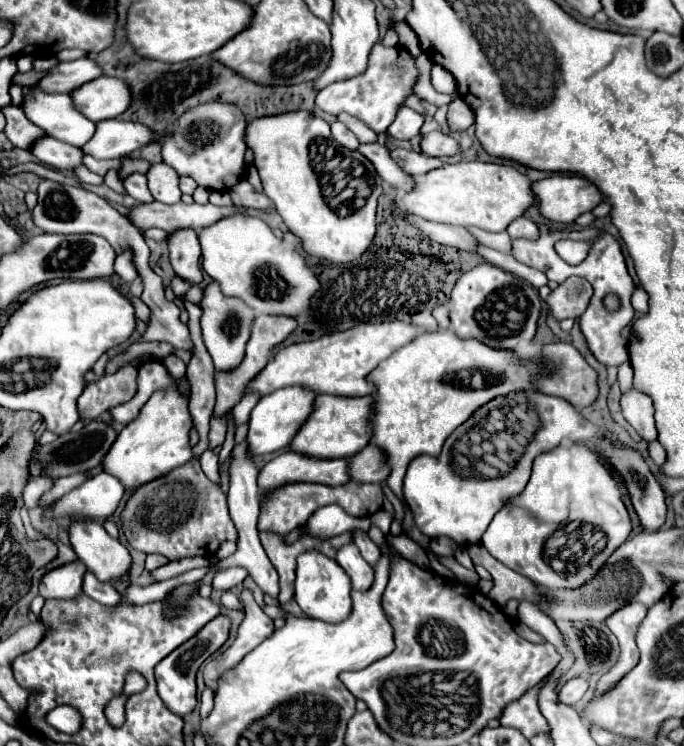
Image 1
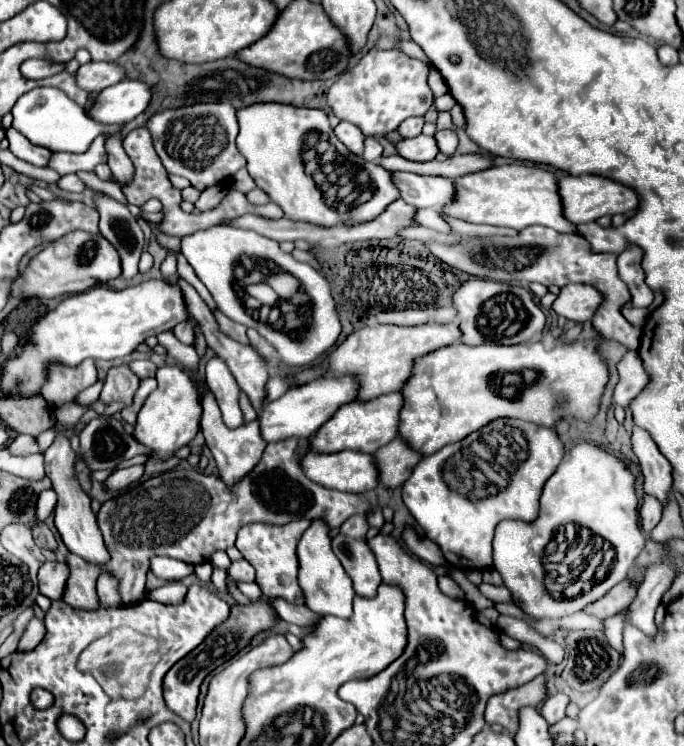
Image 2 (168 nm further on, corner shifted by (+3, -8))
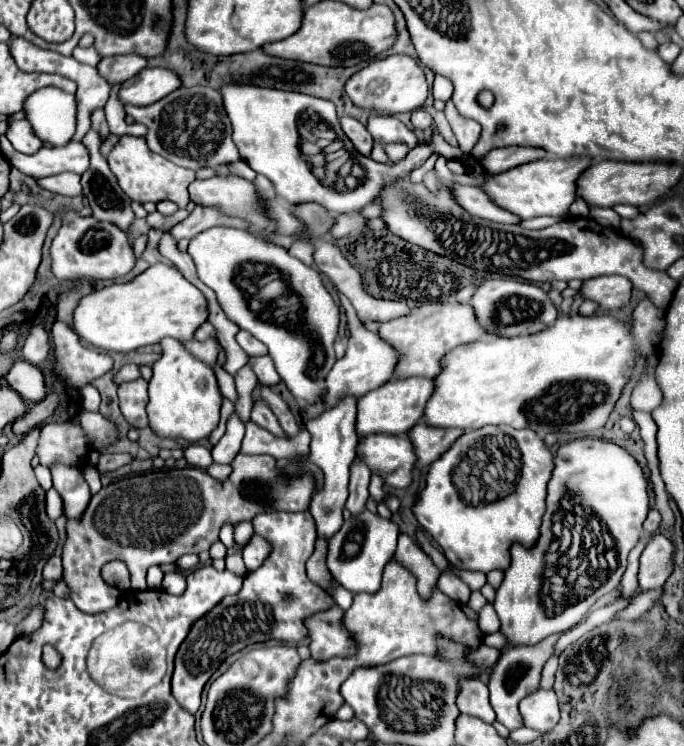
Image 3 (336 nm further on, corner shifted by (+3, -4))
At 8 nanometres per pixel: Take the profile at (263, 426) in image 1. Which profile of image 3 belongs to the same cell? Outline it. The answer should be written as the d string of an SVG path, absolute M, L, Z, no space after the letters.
M336 287L333 288L333 291L340 298L339 302L344 306L344 310L346 310L346 318L348 318L348 326L350 326L352 336L348 340L348 350L346 350L344 358L336 360L334 368L326 376L326 398L324 398L326 408L332 408L340 398L344 398L348 394L350 396L364 396L366 392L370 392L370 390L386 384L388 380L394 378L396 364L400 360L400 354L396 352L396 348L390 348L390 344L386 340L380 340L378 334L368 332L362 326L362 322L356 316L356 310L348 302L348 298L342 296L342 293Z

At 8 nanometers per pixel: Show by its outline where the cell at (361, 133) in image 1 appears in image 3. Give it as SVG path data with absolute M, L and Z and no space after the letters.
M388 144L388 146L384 146L384 150L386 150L390 162L400 162L400 160L404 160L404 154L410 152L410 148L406 144Z

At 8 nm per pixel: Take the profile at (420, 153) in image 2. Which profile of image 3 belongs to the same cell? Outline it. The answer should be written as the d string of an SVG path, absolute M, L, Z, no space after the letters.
M370 114L368 122L366 122L368 132L372 134L372 138L376 142L384 144L392 144L392 142L402 142L408 146L416 146L420 144L418 138L414 136L414 132L410 128L406 128L396 116L384 116L384 114Z

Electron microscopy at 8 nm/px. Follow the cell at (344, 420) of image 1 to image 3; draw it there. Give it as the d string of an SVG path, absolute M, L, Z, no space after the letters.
M400 378L386 382L384 386L370 390L368 394L358 398L358 420L356 420L356 432L362 436L368 434L406 434L412 430L412 426L424 416L426 400L430 400L434 392L434 380L430 378Z

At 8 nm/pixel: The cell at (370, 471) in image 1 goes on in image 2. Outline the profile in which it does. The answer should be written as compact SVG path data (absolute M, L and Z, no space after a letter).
M396 438L378 452L374 452L374 458L376 466L380 468L380 484L388 490L394 490L408 480L422 456L412 450L404 440Z

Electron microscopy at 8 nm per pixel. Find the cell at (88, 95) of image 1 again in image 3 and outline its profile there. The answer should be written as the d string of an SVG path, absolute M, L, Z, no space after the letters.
M144 68L120 88L122 104L148 106L180 88L180 76L170 68Z

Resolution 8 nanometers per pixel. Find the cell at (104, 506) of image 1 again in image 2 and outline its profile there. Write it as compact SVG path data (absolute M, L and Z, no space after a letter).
M130 466L130 468L116 470L102 484L104 484L106 492L118 492L118 490L124 490L130 484L134 484L142 474L144 474L144 466Z

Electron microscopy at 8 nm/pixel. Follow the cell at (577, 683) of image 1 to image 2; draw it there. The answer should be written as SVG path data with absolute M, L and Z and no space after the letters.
M562 692L548 696L540 708L540 714L548 720L548 724L556 724L558 720L562 720L566 716L566 708L570 704L570 698Z

